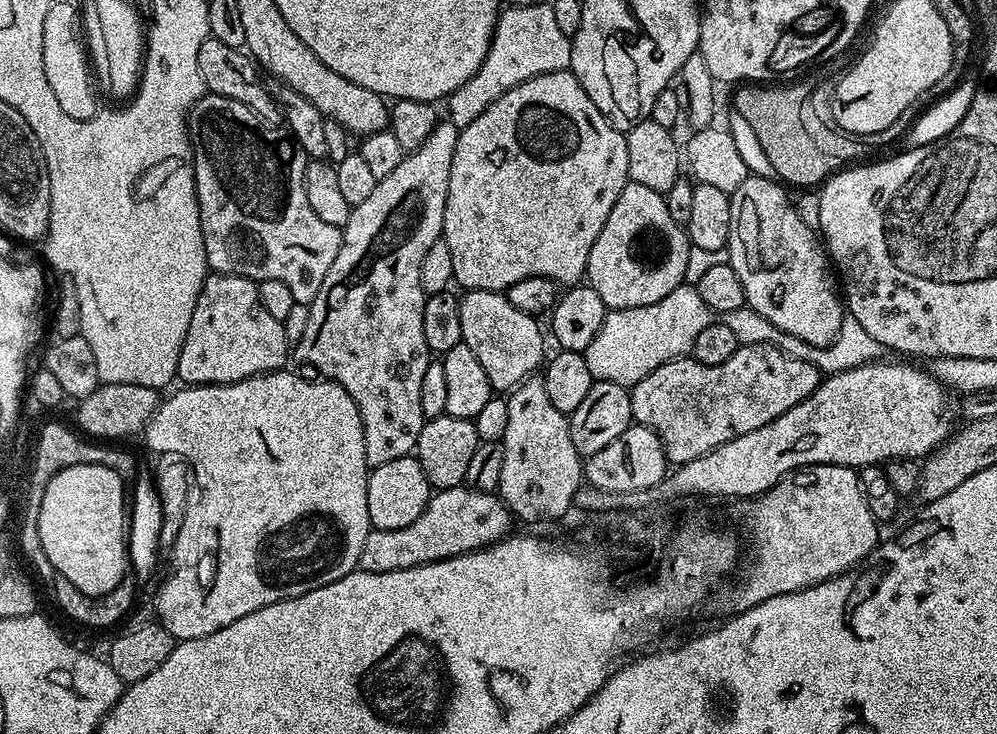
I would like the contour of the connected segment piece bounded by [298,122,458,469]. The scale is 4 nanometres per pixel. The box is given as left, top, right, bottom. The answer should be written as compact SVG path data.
M449 122L437 123L430 138L426 138L426 142L422 142L422 146L418 146L416 152L407 153L404 160L398 162L398 166L394 166L392 173L386 174L386 178L376 181L374 190L370 193L370 198L366 198L366 202L355 205L349 211L348 223L342 229L338 258L334 258L334 266L330 266L322 282L322 290L318 290L318 294L312 300L308 309L306 334L302 334L298 342L301 358L306 363L313 364L320 371L317 373L323 379L334 381L338 386L342 386L342 390L346 390L346 394L350 394L350 398L354 398L364 427L364 449L369 469L382 466L386 462L394 462L394 458L413 455L416 451L418 434L422 434L425 421L422 414L422 377L425 376L426 366L430 363L430 353L426 346L426 334L422 334L422 310L426 293L420 281L420 271L422 270L422 258L426 258L426 250L430 250L430 246L434 246L434 242L441 239L444 230L444 207L450 186L450 162L454 162L457 135L458 129L455 125Z

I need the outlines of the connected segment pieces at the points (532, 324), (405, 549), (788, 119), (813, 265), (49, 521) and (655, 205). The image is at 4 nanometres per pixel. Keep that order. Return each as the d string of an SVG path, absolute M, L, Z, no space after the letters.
M468 290L463 295L459 297L458 310L462 321L462 342L474 354L474 358L482 362L484 376L490 378L493 393L507 394L545 363L544 336L540 333L541 321L510 306L504 292Z
M465 485L444 488L429 497L427 509L410 526L396 531L371 529L363 543L359 569L390 573L497 544L513 531L514 517L496 492L482 492Z
M809 83L792 84L789 88L764 87L768 86L737 87L740 88L736 92L737 114L748 123L748 128L752 131L752 136L756 139L757 146L764 151L764 156L768 159L769 166L777 172L775 175L785 185L819 185L828 179L833 171L834 161L826 154L822 154L822 150L818 150L818 146L814 146L810 134L806 134L806 128L802 126L800 104L810 95L813 85Z
M750 174L742 186L730 193L730 238L726 249L727 263L731 264L738 282L744 287L744 303L753 308L766 322L774 322L778 330L794 334L815 348L832 344L846 315L846 304L838 287L837 277L826 259L826 249L821 237L796 213L793 201L783 192L775 179Z
M102 465L70 466L68 469L62 469L60 473L54 474L54 478L50 479L42 498L42 506L38 514L38 535L41 538L42 549L52 563L53 573L56 576L66 578L66 582L74 582L74 586L78 586L78 590L82 590L82 594L93 598L107 596L108 593L113 592L115 588L119 588L125 583L124 568L126 572L129 567L129 558L126 555L126 488L124 492L124 479L125 477L121 473Z
M631 182L618 194L618 202L614 202L614 210L610 210L610 218L590 250L586 273L587 283L602 298L605 309L650 306L685 283L688 233L664 200L661 193Z

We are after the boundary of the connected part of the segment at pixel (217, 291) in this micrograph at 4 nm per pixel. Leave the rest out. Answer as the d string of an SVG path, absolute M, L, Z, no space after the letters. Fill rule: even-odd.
M209 274L204 278L204 285L198 294L198 302L194 306L194 314L190 318L190 330L186 330L186 338L182 342L182 354L178 354L178 366L176 367L176 380L184 386L195 386L198 384L233 384L239 380L245 380L251 376L263 376L266 372L275 372L283 369L288 360L288 348L290 342L284 333L284 325L281 321L274 319L262 306L260 301L260 290L255 280L248 280L245 276L221 276Z

